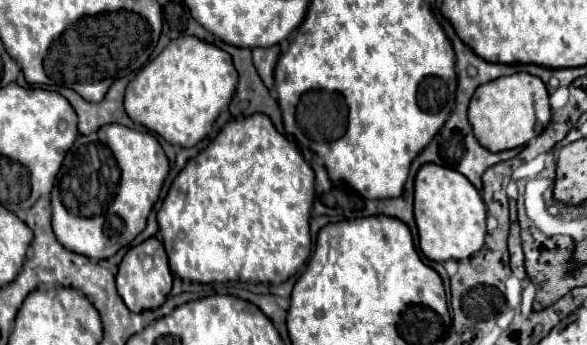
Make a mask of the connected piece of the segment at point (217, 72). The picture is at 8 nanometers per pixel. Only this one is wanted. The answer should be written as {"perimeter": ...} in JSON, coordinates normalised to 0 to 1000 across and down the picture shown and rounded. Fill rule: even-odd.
{"perimeter":[[[336,107],[295,113],[216,246],[216,258],[213,258],[213,322],[216,322],[216,333],[223,339],[223,351],[250,368],[254,380],[264,380],[267,391],[274,391],[291,420],[332,426],[342,403],[349,403],[359,386],[366,345],[373,339],[376,316],[383,304],[390,304],[390,293],[400,270],[407,223],[404,223],[404,206],[397,194],[397,171],[394,171],[394,194],[390,194],[390,171],[394,171],[390,154],[383,154],[373,136],[366,136],[359,125],[349,125]]]}

